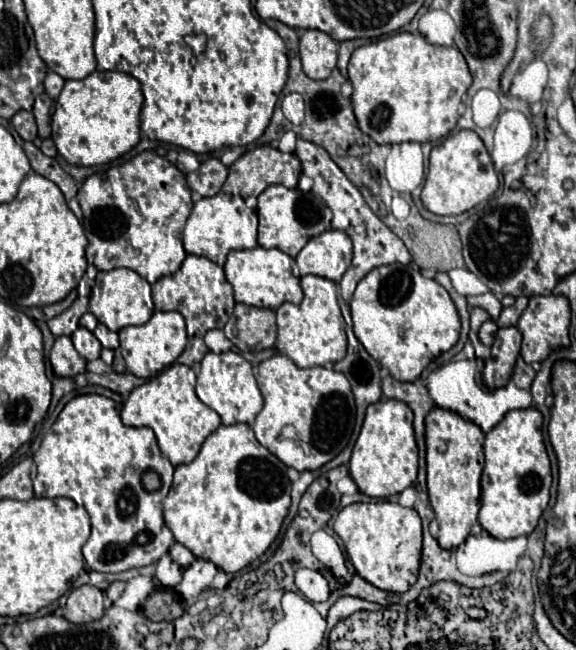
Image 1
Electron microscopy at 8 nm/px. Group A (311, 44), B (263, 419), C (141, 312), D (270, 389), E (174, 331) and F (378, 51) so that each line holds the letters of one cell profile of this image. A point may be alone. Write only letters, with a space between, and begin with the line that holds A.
A
B D
C
E
F

